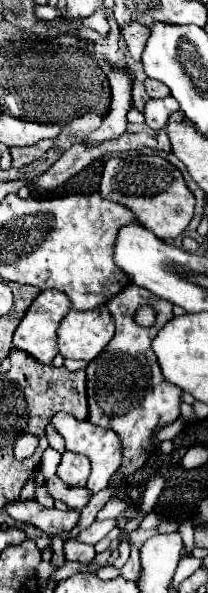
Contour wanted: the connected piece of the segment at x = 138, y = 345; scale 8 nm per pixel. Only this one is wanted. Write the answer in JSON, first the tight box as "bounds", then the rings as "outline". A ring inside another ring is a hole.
{"bounds":[87,285,181,477],"outline":[[[127,285],[123,291],[117,293],[107,303],[113,319],[117,323],[117,331],[103,353],[99,353],[87,365],[87,399],[89,399],[89,421],[95,425],[103,425],[121,433],[125,461],[121,465],[121,473],[125,477],[133,475],[147,459],[145,449],[151,443],[153,431],[159,425],[167,425],[179,417],[179,403],[181,403],[181,389],[171,385],[161,375],[159,363],[151,349],[151,341],[165,325],[173,319],[173,305],[147,289],[137,285]],[[141,305],[149,305],[157,311],[157,321],[151,327],[141,327],[135,323],[135,309]]]}

